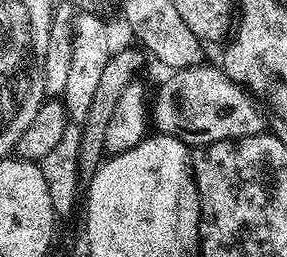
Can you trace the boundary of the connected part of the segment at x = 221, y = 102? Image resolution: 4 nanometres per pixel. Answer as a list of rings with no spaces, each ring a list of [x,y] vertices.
[[[207,65],[187,66],[184,70],[174,71],[167,76],[171,78],[160,84],[155,102],[153,98],[149,106],[149,118],[154,129],[186,142],[191,148],[208,146],[226,138],[264,133],[265,118],[256,99],[244,87],[229,80],[227,73],[218,65]]]

